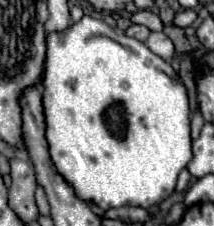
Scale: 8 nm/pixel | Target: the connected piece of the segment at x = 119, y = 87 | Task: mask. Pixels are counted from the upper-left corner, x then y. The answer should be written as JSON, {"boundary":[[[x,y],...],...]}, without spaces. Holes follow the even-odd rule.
{"boundary":[[[83,16],[63,32],[51,32],[47,36],[45,76],[43,84],[43,114],[45,114],[45,138],[49,144],[49,156],[57,172],[73,188],[75,196],[87,204],[95,204],[103,210],[121,206],[149,208],[167,200],[173,190],[179,172],[191,160],[191,136],[189,136],[189,98],[183,80],[177,72],[153,54],[143,42],[117,34],[105,22],[91,16]],[[113,104],[123,104],[125,110],[125,136],[117,138],[105,124],[105,110]]]}

